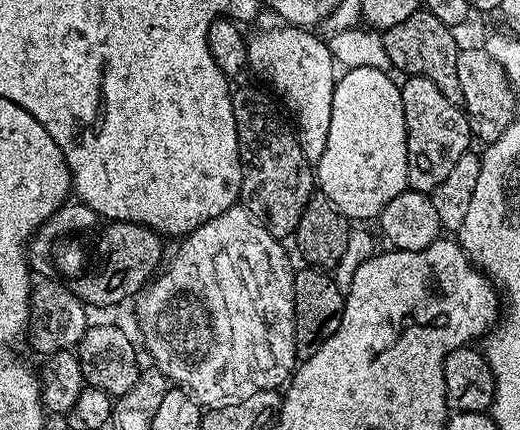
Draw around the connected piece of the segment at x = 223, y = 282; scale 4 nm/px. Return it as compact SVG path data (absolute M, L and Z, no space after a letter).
M236 204L228 208L228 212L220 212L216 220L208 220L208 224L200 224L192 233L181 239L182 247L174 254L174 259L137 295L138 326L144 337L150 341L150 350L154 353L157 369L165 373L171 383L181 384L198 401L199 406L215 410L228 404L240 404L240 400L248 400L248 396L256 396L256 392L278 390L289 383L299 361L294 343L294 270L290 266L290 258L286 255L283 243L273 238L266 227L248 212L245 206Z

